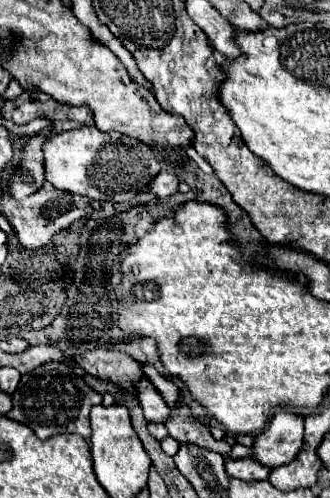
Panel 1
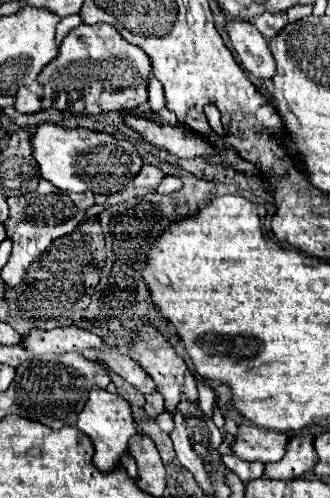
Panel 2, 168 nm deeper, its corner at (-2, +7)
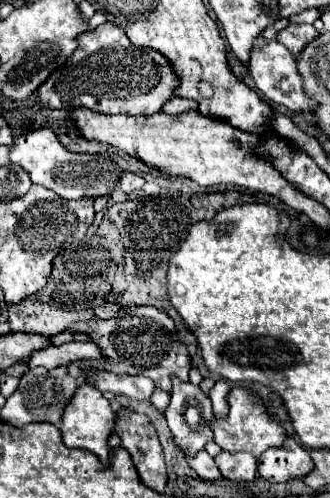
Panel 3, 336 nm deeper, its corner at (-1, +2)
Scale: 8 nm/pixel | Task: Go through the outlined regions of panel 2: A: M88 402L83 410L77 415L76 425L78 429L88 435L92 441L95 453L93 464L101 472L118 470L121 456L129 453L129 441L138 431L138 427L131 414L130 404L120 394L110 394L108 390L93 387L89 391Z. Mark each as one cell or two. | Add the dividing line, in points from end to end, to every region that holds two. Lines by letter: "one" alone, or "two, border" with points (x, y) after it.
A: one

